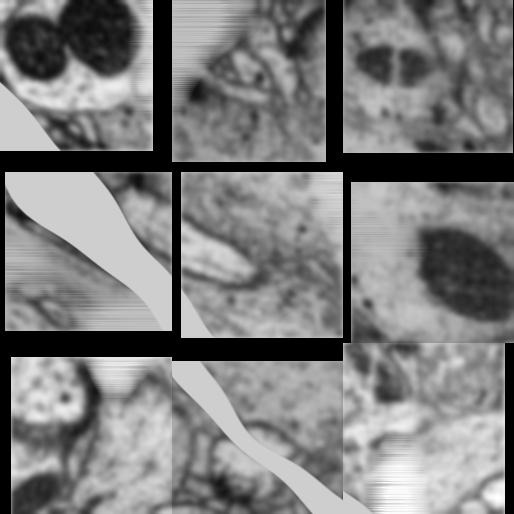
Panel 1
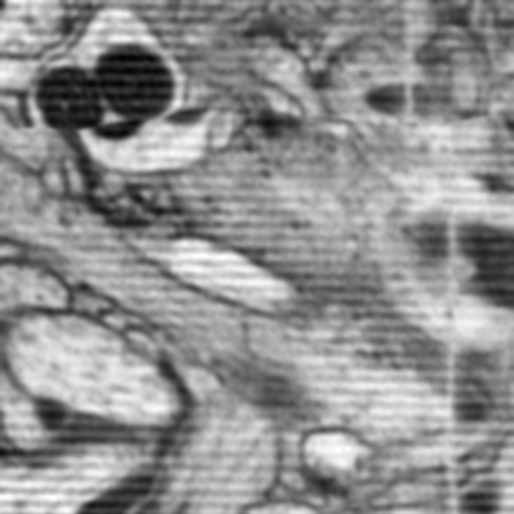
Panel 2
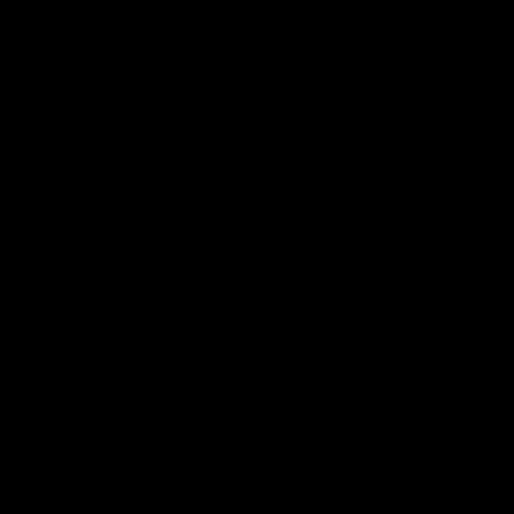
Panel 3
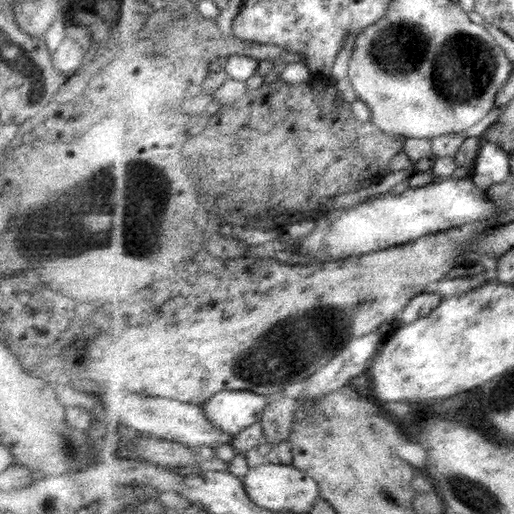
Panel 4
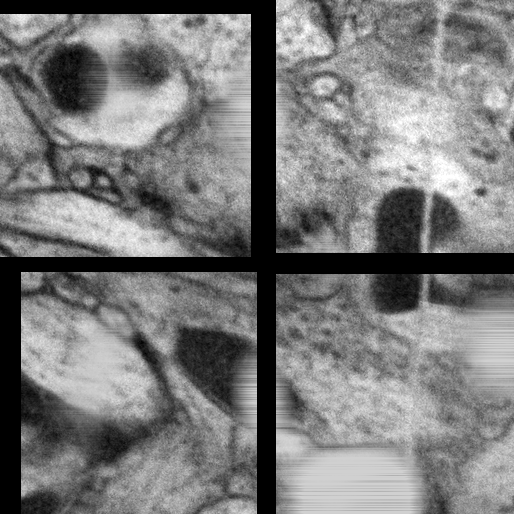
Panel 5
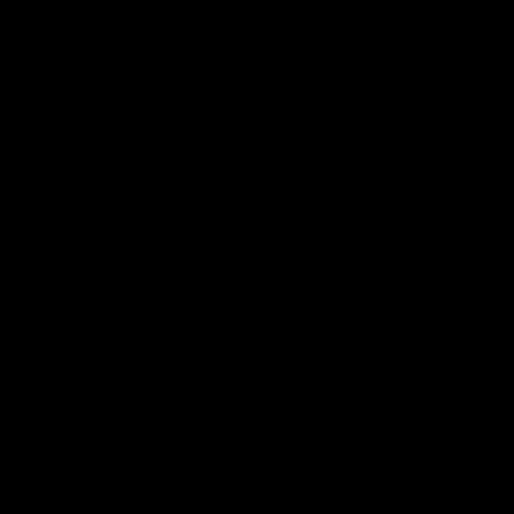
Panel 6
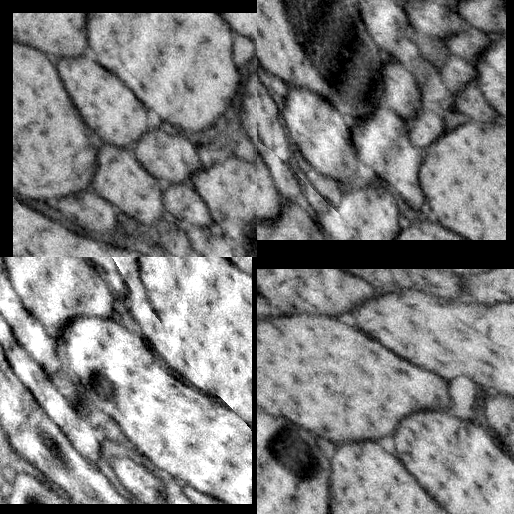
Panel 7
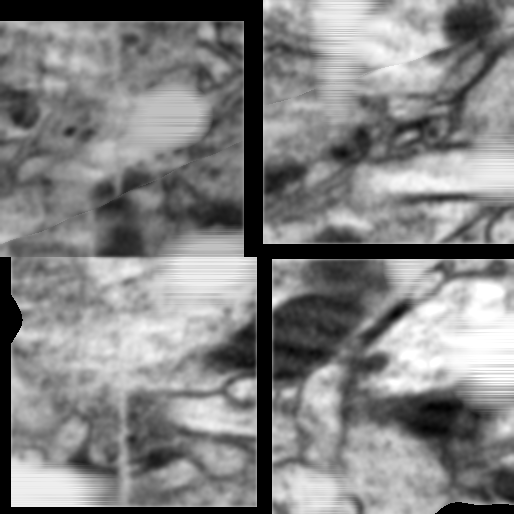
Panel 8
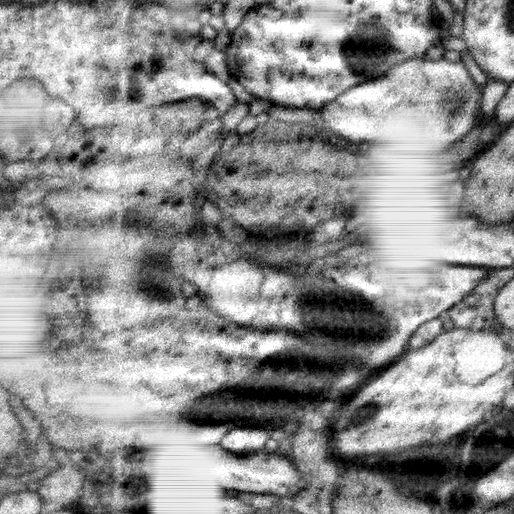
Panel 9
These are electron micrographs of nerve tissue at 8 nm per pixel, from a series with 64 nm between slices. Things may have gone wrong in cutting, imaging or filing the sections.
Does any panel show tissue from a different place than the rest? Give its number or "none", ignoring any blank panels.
7

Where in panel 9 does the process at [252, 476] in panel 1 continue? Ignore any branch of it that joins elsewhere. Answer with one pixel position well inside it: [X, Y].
[243, 441]

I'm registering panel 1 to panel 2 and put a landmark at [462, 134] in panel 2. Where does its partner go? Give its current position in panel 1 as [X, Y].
[404, 99]

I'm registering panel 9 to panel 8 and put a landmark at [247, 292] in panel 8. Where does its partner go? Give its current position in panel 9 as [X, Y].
[247, 345]

